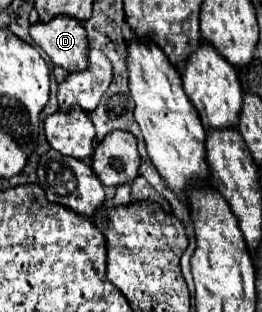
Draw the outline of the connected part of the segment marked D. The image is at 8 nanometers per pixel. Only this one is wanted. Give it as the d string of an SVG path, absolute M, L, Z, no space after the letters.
M56 16L50 22L30 26L32 40L50 56L56 66L68 72L88 66L88 38L84 26L70 16Z

